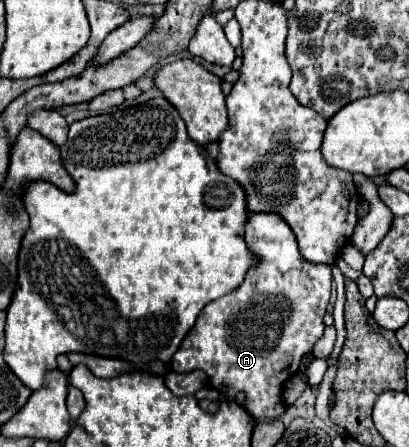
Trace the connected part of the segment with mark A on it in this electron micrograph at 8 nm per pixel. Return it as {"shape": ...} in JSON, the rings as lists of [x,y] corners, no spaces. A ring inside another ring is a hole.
{"shape":[[[252,213],[246,223],[244,239],[252,253],[256,253],[256,257],[260,259],[258,265],[246,273],[240,287],[204,307],[196,325],[186,333],[180,349],[174,353],[170,367],[178,373],[202,369],[210,377],[210,383],[218,391],[226,393],[232,401],[238,391],[244,391],[248,397],[244,405],[248,413],[258,421],[268,421],[284,413],[284,403],[280,397],[282,385],[298,371],[302,359],[322,337],[322,319],[330,301],[332,273],[328,265],[310,263],[300,255],[296,235],[292,233],[290,225],[282,221],[282,217],[276,217],[276,213]]]}

